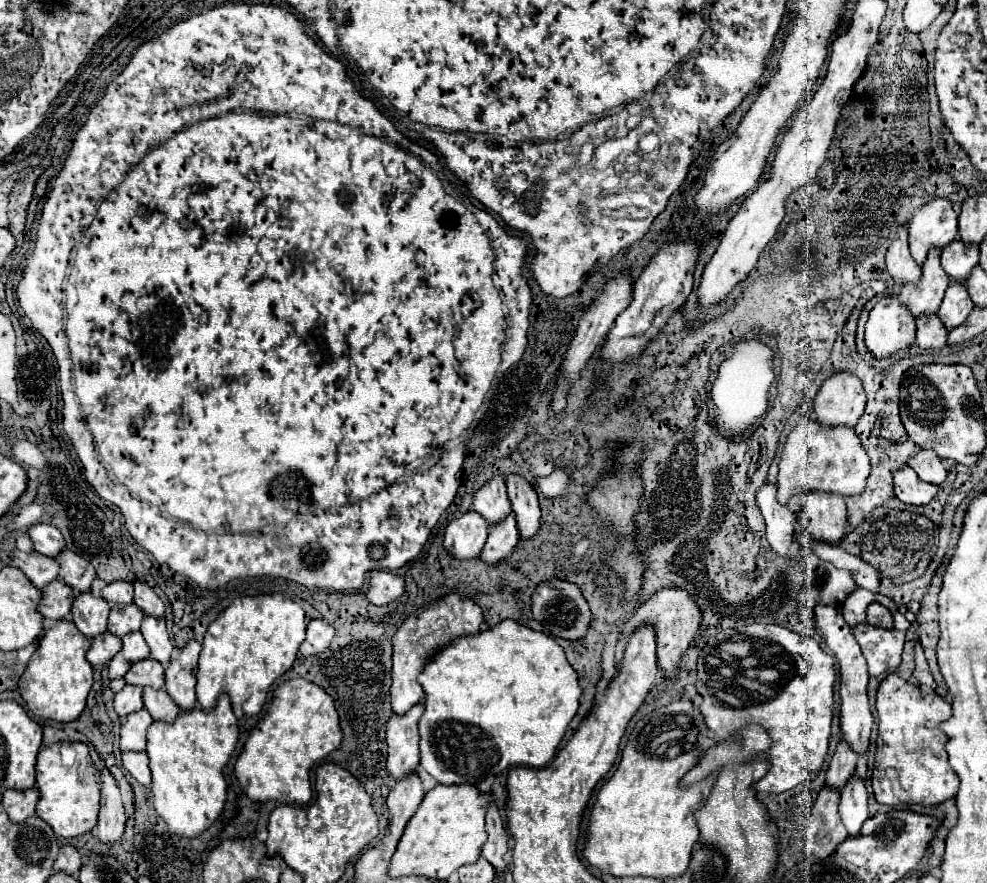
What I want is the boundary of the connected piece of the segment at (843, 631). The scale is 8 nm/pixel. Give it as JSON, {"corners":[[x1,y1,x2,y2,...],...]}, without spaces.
{"corners":[[819,603,813,611,809,608,799,610,799,618,805,627,809,629,809,635,816,633,816,630,823,633,825,637,825,645,831,649,831,653,839,659,839,675,841,675,841,731,845,735,845,739,851,743,855,753,865,753,865,749,869,747,869,731,871,731,871,709,869,709,869,701,867,701,867,681,869,681,869,673,867,673,867,661,859,649,859,643,853,639,851,627,845,623,841,609,829,607]]}

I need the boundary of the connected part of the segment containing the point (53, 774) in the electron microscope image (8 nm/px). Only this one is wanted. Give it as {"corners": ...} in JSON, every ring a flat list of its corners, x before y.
{"corners":[[53,743,43,747,37,755,37,789,41,795,37,803,37,815,51,825,57,837,71,839,89,833,97,825,101,791,97,783,97,769,93,767,87,745]]}

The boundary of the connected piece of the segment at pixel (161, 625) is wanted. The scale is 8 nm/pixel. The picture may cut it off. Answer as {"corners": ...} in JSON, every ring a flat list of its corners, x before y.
{"corners":[[147,615,141,623,141,633,151,649,151,657,161,661,163,665,167,665,171,659,173,645,171,645,169,633,167,633,167,627,165,627,165,619,163,617,157,619,157,617]]}

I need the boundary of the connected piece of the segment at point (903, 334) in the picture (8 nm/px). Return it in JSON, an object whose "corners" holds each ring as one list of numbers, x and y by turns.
{"corners":[[899,287,879,299,869,313,865,343,873,357,891,357,915,341,915,317,901,305]]}

